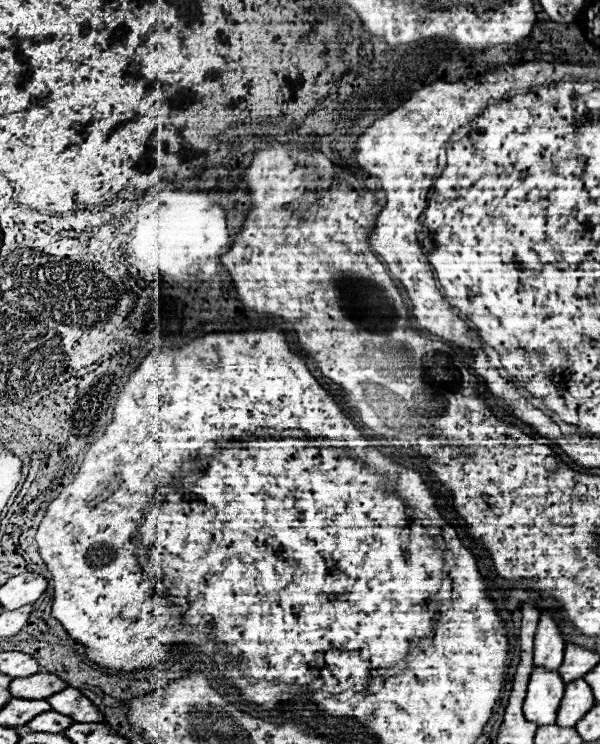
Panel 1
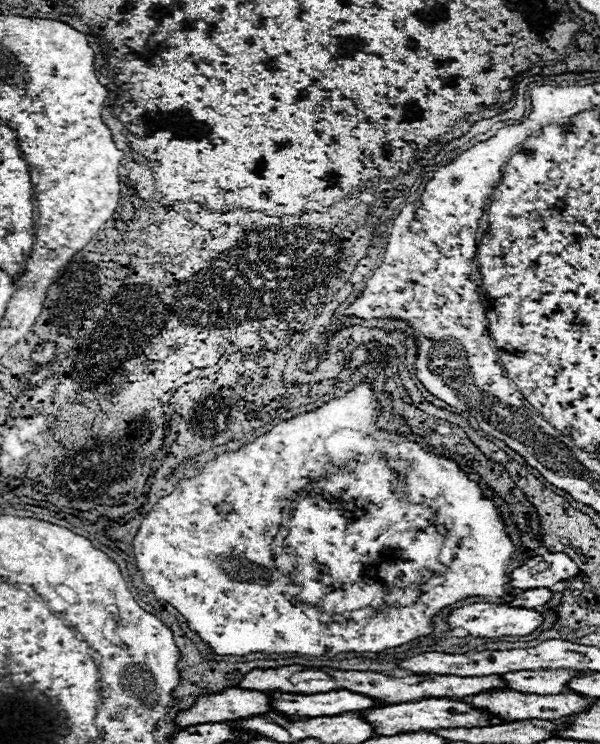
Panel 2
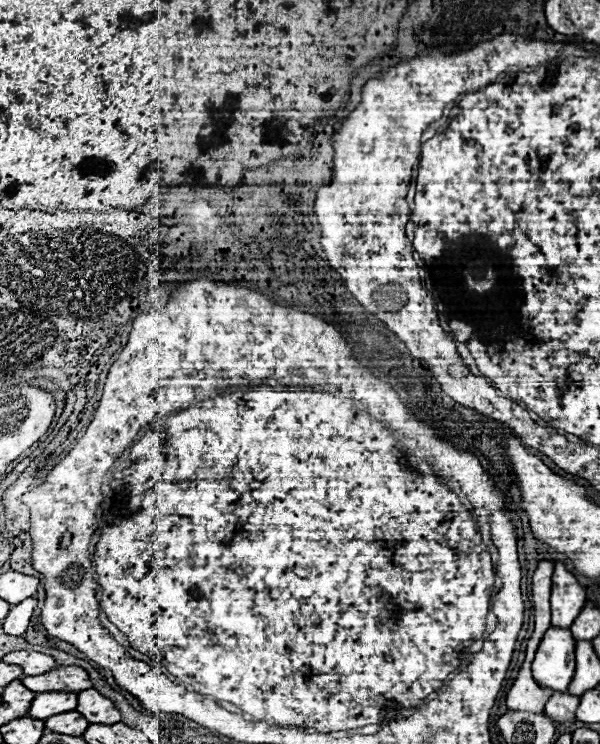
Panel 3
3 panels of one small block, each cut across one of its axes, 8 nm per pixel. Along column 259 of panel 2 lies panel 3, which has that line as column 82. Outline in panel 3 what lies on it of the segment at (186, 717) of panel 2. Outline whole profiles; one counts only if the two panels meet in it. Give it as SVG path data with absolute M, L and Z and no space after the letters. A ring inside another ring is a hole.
M90 688L88 692L78 692L76 712L80 712L90 724L116 724L116 722L120 722L120 712L114 708L112 700L100 696L100 692L96 692L94 688Z

